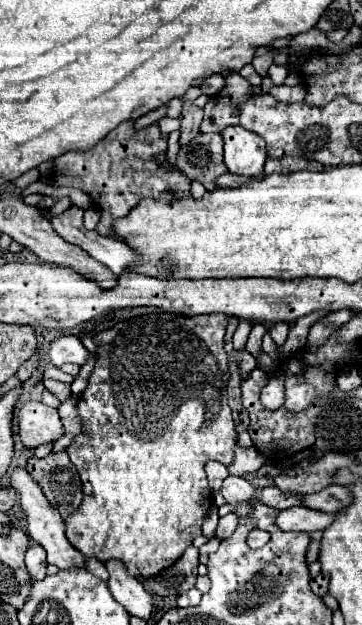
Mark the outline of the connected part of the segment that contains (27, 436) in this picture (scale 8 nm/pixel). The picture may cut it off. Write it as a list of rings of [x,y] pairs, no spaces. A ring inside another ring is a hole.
[[[27,401],[19,409],[19,439],[25,447],[39,447],[41,443],[53,443],[63,435],[63,425],[57,409],[43,405],[41,401]]]

